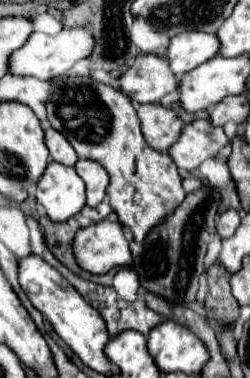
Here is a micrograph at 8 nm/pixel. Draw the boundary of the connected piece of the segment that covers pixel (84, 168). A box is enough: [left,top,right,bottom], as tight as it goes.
[75,160,109,206]

